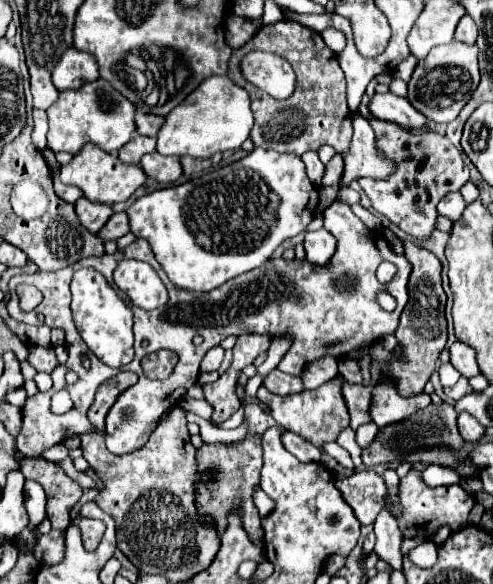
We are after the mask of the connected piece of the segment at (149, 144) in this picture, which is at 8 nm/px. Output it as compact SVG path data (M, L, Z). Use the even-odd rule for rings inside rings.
M135 134L121 150L119 150L119 160L125 164L139 164L139 160L155 150L155 138L139 136Z

